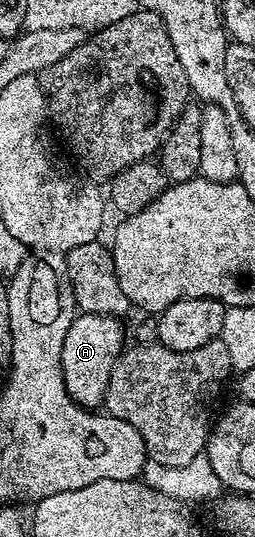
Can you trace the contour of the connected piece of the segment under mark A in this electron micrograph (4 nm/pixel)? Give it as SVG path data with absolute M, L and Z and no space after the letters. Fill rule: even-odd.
M81 313L74 316L71 328L67 329L58 367L68 395L81 407L97 409L104 402L111 369L125 345L120 323L116 316Z

